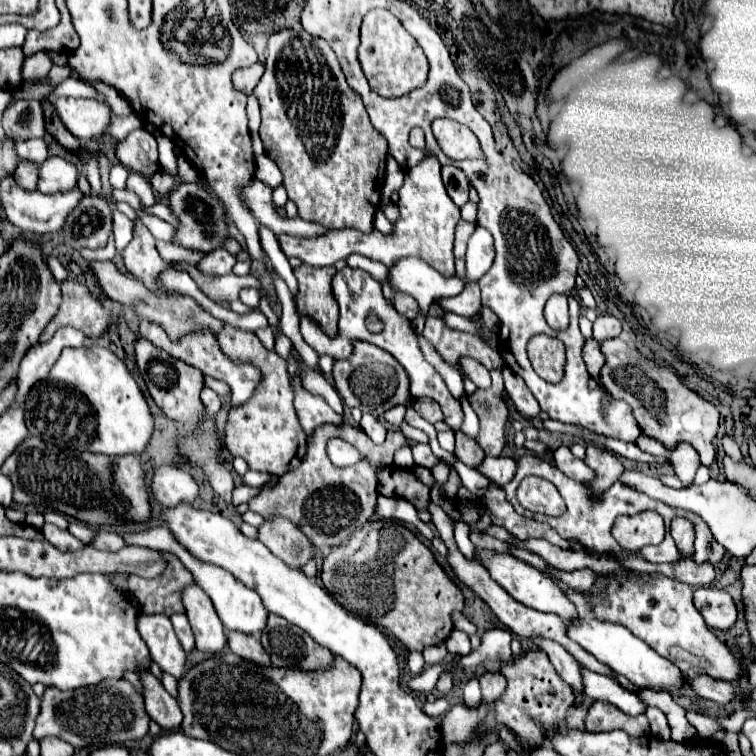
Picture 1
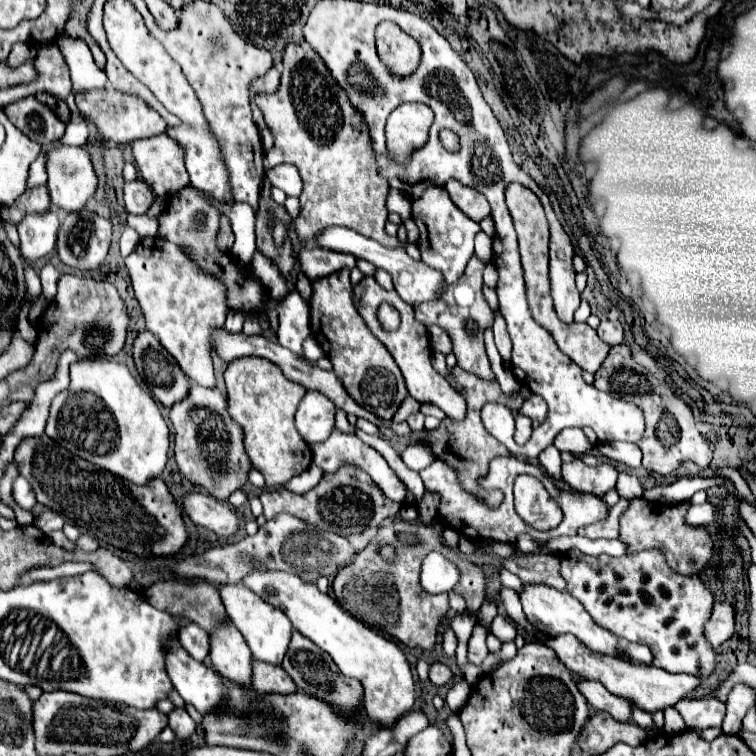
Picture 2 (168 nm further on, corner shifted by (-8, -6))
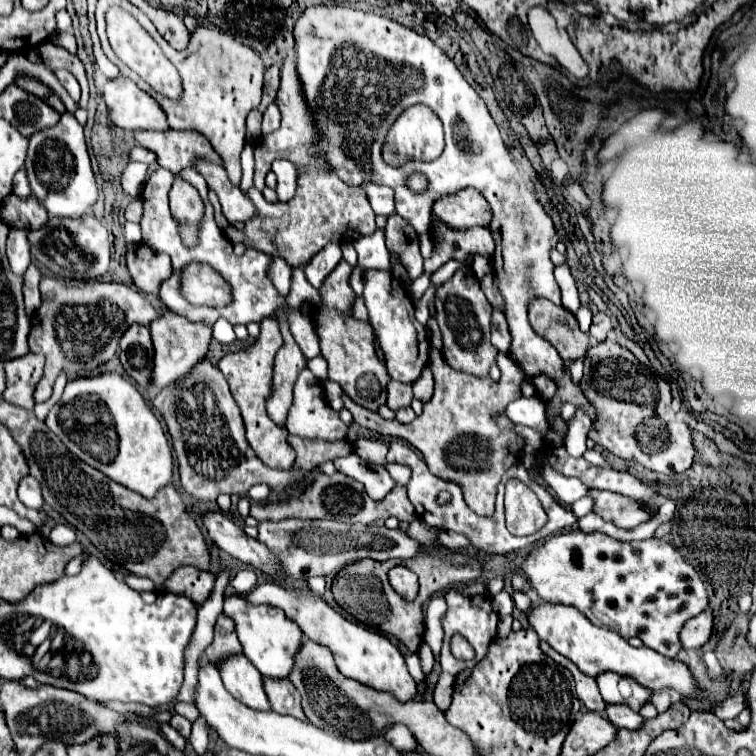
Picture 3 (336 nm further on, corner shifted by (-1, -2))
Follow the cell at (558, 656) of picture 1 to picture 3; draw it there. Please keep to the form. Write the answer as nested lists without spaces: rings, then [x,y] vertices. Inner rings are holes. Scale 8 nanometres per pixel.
[[[615,704],[607,706],[607,718],[617,728],[627,728],[627,730],[639,730],[645,722],[645,718],[639,712],[633,712],[631,708],[615,706]]]

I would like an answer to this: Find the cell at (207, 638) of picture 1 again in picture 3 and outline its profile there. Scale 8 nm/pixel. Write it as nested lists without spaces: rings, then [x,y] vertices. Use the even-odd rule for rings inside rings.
[[[245,654],[229,656],[219,664],[219,672],[225,688],[231,692],[235,700],[253,708],[253,710],[269,710],[269,700],[263,690],[263,676],[245,660]]]

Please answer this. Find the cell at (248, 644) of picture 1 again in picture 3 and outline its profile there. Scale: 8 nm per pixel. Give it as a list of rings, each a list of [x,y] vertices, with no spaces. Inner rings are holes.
[[[263,680],[265,682],[265,692],[271,702],[271,710],[277,714],[289,714],[299,720],[307,720],[303,710],[301,710],[301,698],[299,692],[293,688],[293,684],[285,680]]]

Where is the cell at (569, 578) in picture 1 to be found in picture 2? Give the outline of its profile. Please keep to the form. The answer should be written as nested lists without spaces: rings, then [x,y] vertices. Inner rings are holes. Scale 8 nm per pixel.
[[[520,554],[498,560],[524,584],[548,584],[552,588],[566,590],[566,582],[560,574],[560,560],[554,554]]]

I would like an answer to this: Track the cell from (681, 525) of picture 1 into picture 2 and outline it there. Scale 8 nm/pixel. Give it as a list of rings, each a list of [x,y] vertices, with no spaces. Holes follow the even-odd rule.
[[[634,498],[630,502],[630,508],[620,516],[620,536],[618,540],[628,546],[628,554],[638,554],[642,550],[652,550],[660,548],[660,552],[666,556],[666,562],[672,570],[684,576],[700,576],[706,568],[708,562],[712,560],[716,546],[710,536],[710,532],[704,526],[692,526],[686,524],[686,512],[690,508],[690,502],[678,502],[674,506],[664,506],[664,504],[652,504],[646,502],[644,498]],[[662,538],[662,542],[660,542]],[[694,552],[694,564],[688,562],[688,556]]]

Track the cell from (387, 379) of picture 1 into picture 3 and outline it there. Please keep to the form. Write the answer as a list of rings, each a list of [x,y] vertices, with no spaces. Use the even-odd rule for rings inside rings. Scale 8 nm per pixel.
[[[345,260],[337,264],[337,272],[333,272],[333,276],[325,280],[325,288],[321,288],[323,304],[317,306],[313,320],[321,340],[321,354],[329,362],[329,380],[339,382],[343,392],[355,404],[367,410],[377,410],[381,404],[387,402],[387,382],[391,378],[385,372],[385,364],[375,354],[373,328],[351,316],[351,304],[355,298],[349,286],[351,272],[353,272],[353,266],[349,266]]]

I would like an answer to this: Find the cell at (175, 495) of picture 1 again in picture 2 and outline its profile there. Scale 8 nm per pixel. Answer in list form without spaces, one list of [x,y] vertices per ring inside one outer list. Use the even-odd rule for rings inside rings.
[[[190,492],[182,500],[182,508],[194,524],[208,528],[222,538],[232,540],[234,532],[238,530],[238,518],[230,510],[228,502],[220,502],[210,494]]]

